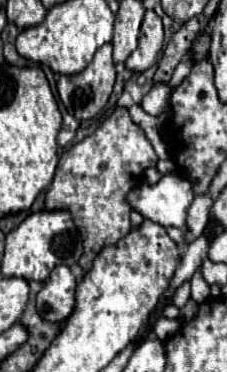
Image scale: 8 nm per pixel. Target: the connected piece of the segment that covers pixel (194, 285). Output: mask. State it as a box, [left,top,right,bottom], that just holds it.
[190,268,210,304]

